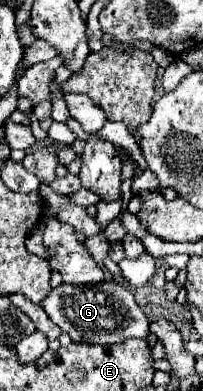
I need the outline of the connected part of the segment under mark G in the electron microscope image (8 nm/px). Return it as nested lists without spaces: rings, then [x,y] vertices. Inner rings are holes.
[[[102,281],[94,285],[66,285],[52,289],[52,293],[42,301],[48,317],[70,335],[74,343],[106,343],[116,345],[126,339],[146,339],[150,335],[148,321],[142,319],[142,309],[136,305],[132,293],[114,293],[114,291],[130,291],[118,281]],[[122,323],[130,323],[126,327]]]

